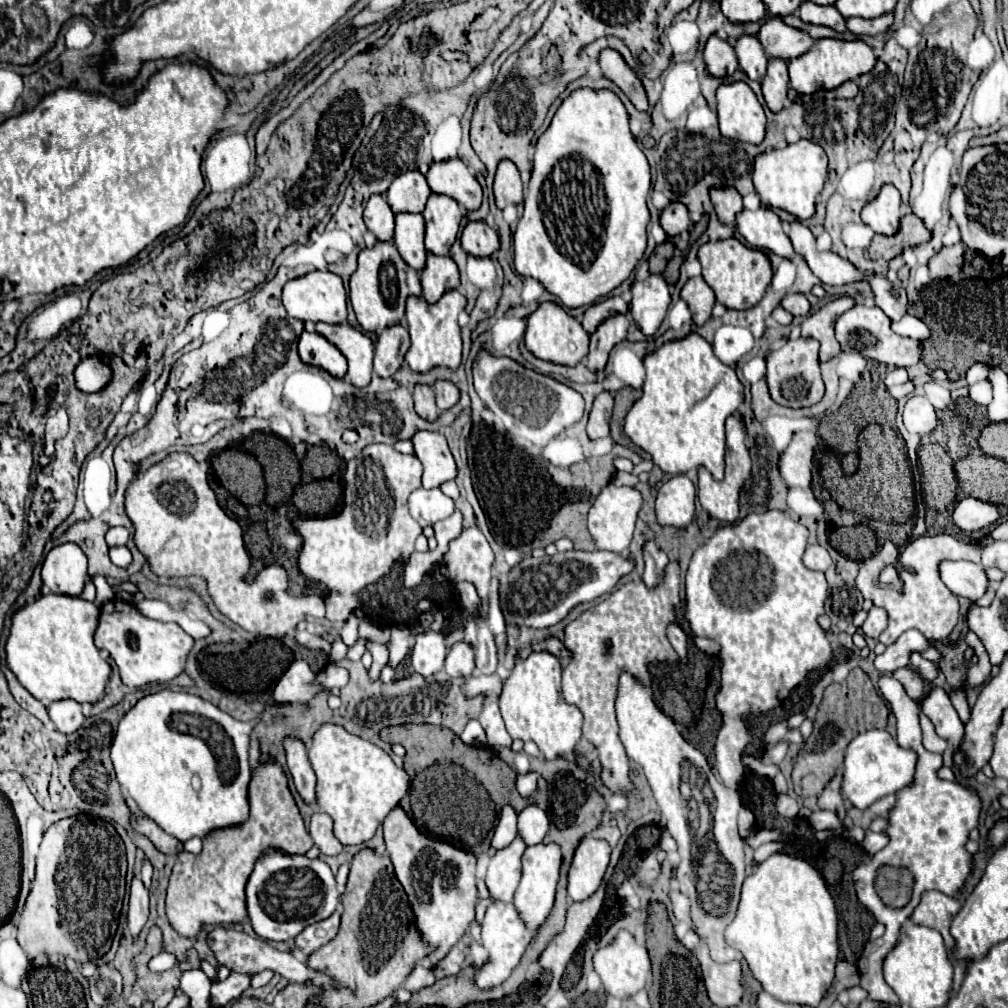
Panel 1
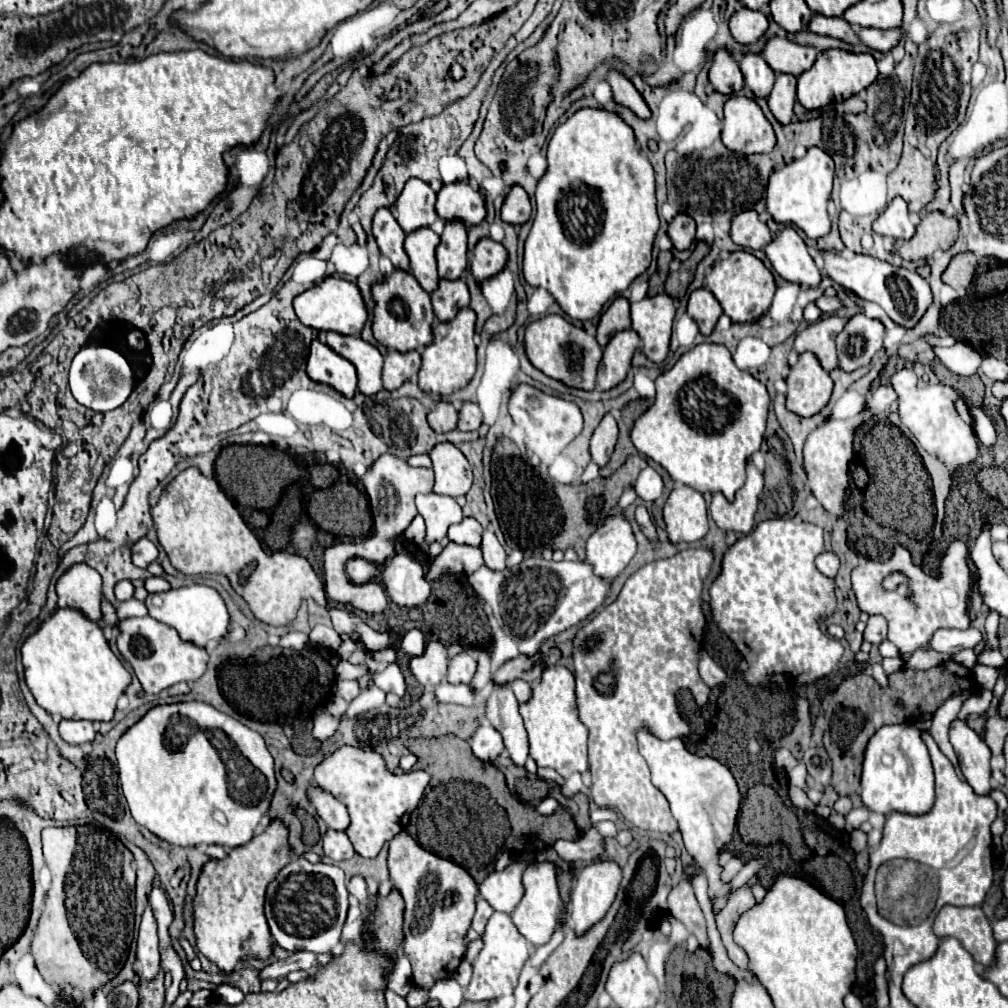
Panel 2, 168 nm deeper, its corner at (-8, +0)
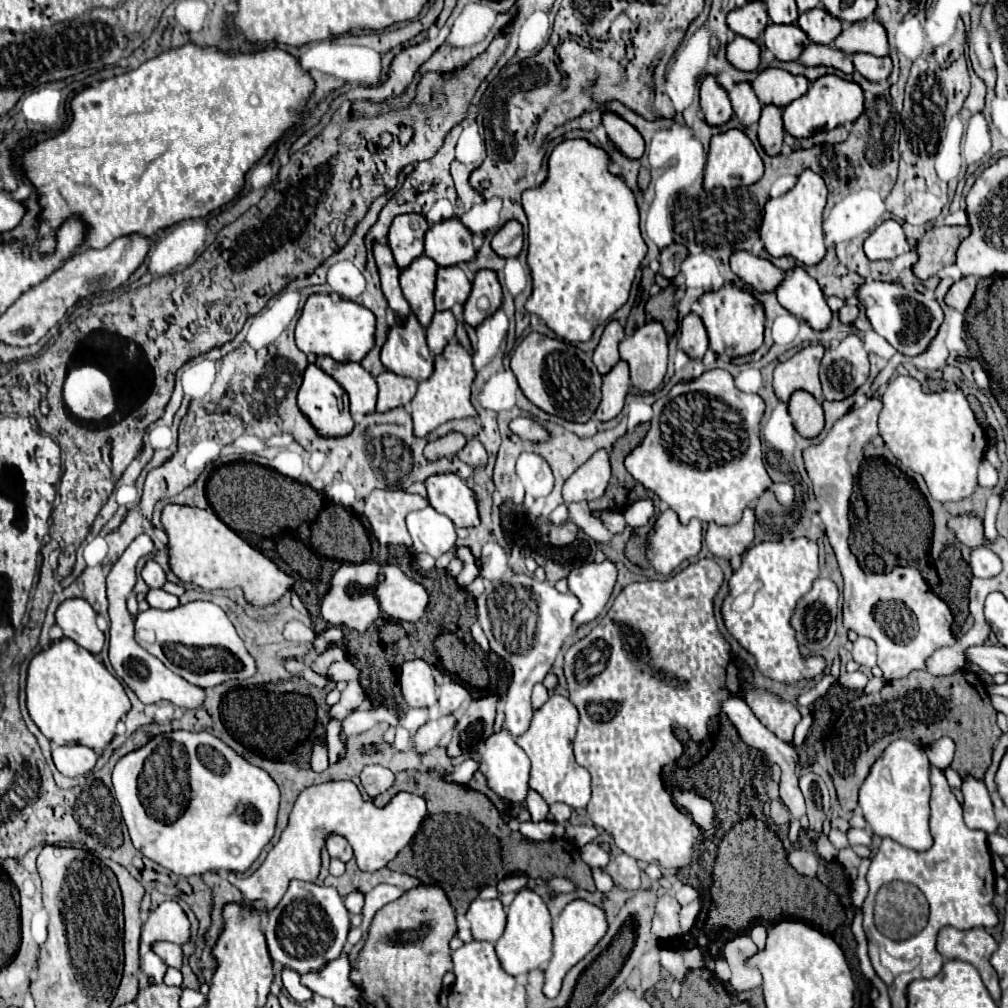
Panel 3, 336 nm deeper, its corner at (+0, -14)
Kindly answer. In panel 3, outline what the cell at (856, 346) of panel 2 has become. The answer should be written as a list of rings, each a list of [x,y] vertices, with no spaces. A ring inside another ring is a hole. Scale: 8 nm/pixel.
[[[848,336],[836,350],[826,350],[820,362],[824,398],[834,402],[852,396],[868,380],[868,372],[870,362],[862,340]]]

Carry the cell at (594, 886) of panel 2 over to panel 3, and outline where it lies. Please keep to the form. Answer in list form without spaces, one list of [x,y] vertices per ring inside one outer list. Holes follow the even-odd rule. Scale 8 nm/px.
[[[582,898],[574,900],[572,904],[568,904],[562,914],[556,918],[556,922],[552,924],[552,934],[554,934],[554,956],[552,960],[548,962],[546,970],[544,970],[544,988],[542,988],[542,994],[546,998],[556,998],[556,994],[560,992],[560,986],[562,986],[562,980],[564,976],[568,974],[568,970],[578,964],[598,942],[600,938],[604,938],[606,934],[606,916],[604,912],[592,904],[592,902],[586,902]]]

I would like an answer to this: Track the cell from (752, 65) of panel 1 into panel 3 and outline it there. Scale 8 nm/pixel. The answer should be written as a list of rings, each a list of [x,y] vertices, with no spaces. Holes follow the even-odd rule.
[[[742,82],[742,84],[736,84],[732,90],[730,90],[730,104],[732,104],[732,110],[734,110],[734,118],[738,118],[742,122],[742,126],[752,126],[758,122],[760,118],[760,110],[762,110],[762,104],[760,100],[756,98],[752,86],[748,82]]]

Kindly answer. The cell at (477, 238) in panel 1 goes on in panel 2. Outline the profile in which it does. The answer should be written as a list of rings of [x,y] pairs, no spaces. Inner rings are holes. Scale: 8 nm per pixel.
[[[480,238],[474,248],[470,270],[474,278],[482,282],[484,278],[498,274],[506,266],[506,258],[508,258],[506,250],[500,242],[494,242],[490,238]]]

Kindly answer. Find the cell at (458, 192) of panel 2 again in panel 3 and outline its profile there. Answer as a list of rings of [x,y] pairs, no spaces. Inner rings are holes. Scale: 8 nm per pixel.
[[[450,218],[434,224],[426,232],[424,254],[432,258],[440,268],[448,268],[470,262],[476,252],[472,246],[472,234],[460,224],[458,218]]]

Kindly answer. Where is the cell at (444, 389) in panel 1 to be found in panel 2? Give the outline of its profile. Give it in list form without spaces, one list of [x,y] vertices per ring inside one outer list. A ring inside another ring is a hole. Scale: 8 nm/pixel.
[[[462,402],[458,410],[458,428],[460,430],[476,430],[482,424],[482,412],[474,402]]]

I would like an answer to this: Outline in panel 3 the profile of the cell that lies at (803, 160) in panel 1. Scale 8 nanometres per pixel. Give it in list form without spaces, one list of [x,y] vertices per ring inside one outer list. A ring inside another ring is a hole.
[[[804,170],[788,194],[768,200],[760,226],[760,238],[772,258],[790,256],[804,266],[816,266],[824,258],[826,248],[822,234],[822,210],[826,206],[826,196],[828,192],[824,180],[812,170]]]

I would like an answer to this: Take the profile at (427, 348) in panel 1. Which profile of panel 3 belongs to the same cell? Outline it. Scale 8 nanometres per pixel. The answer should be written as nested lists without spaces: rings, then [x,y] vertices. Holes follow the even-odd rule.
[[[450,342],[446,350],[436,356],[434,374],[418,384],[418,392],[412,398],[412,420],[414,420],[414,436],[424,438],[440,424],[454,418],[470,418],[478,416],[478,410],[470,402],[470,388],[476,378],[476,370],[472,368],[472,356],[460,346],[460,342]]]

